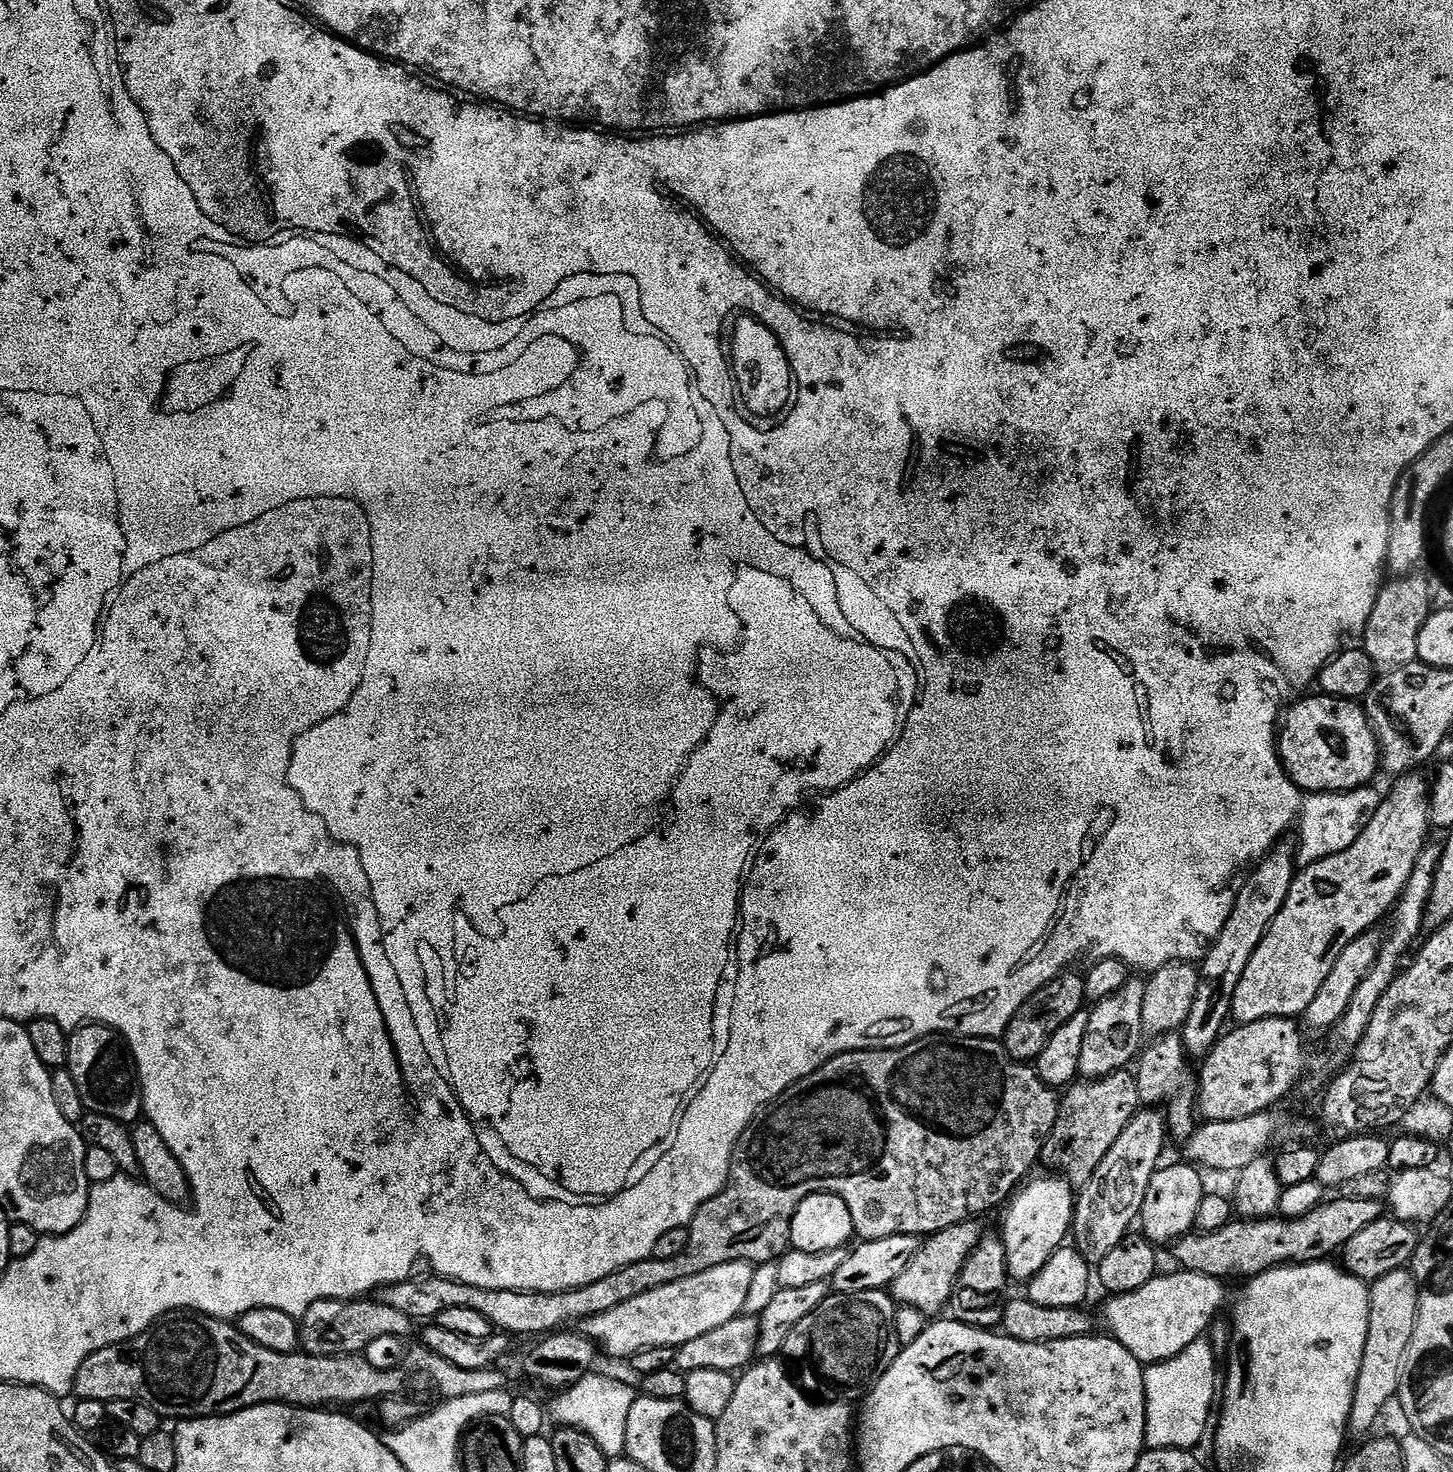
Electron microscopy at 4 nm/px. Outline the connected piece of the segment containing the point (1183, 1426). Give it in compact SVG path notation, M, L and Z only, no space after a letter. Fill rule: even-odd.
M1201 1338L1191 1342L1176 1357L1145 1367L1146 1434L1144 1443L1149 1449L1192 1450L1203 1438L1204 1431L1208 1428L1208 1419L1211 1416L1213 1419L1214 1405L1218 1400L1216 1356L1218 1352L1213 1348L1211 1339ZM1212 1403L1214 1403L1213 1408Z

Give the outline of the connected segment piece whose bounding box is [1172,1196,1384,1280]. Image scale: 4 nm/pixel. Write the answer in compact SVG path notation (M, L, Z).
M1335 1197L1336 1200L1326 1200L1308 1211L1305 1215L1293 1218L1282 1218L1278 1220L1276 1216L1269 1218L1257 1218L1255 1220L1233 1220L1223 1227L1222 1230L1206 1233L1191 1232L1187 1236L1180 1237L1173 1243L1174 1258L1183 1271L1202 1273L1219 1280L1226 1279L1226 1276L1244 1276L1251 1278L1260 1276L1272 1268L1280 1267L1281 1264L1288 1263L1308 1263L1327 1259L1330 1253L1336 1253L1343 1249L1344 1244L1358 1234L1370 1222L1374 1222L1383 1217L1384 1206L1381 1201L1372 1199L1346 1199Z

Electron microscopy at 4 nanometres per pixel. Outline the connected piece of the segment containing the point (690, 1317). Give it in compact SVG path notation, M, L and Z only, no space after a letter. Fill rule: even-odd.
M735 1260L714 1266L702 1274L658 1286L606 1314L598 1314L584 1321L583 1335L587 1336L601 1353L613 1356L616 1360L627 1361L648 1348L674 1348L698 1338L701 1334L710 1334L718 1326L726 1326L734 1317L743 1313L746 1296L750 1294L753 1265L746 1260Z

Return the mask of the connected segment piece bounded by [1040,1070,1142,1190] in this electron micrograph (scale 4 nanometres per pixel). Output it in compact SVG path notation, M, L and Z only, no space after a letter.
M1131 1071L1073 1083L1063 1093L1054 1130L1050 1130L1044 1149L1040 1151L1042 1164L1053 1173L1063 1174L1073 1189L1083 1188L1094 1178L1094 1170L1098 1170L1102 1158L1106 1158L1110 1146L1118 1142L1118 1134L1126 1130L1141 1108L1138 1086Z

